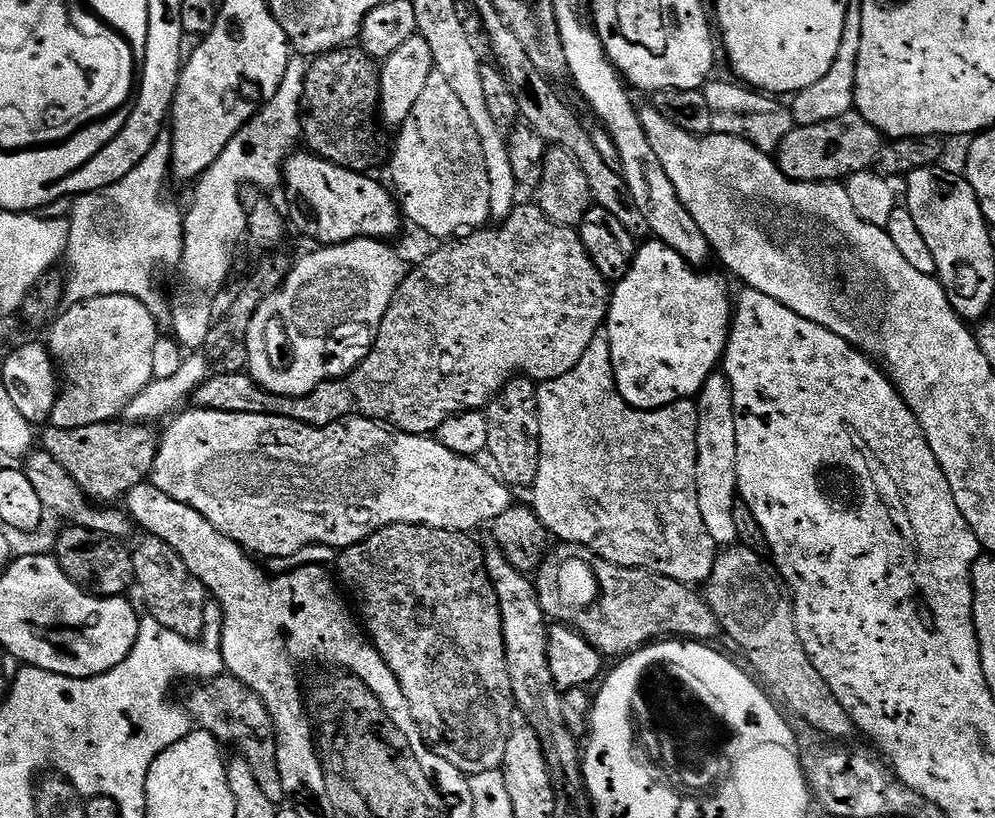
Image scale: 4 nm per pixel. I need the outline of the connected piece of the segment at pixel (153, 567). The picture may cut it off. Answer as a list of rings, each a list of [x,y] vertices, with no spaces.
[[[145,535],[144,540],[131,549],[132,565],[136,575],[135,587],[140,588],[144,595],[147,615],[153,616],[166,630],[174,630],[174,634],[182,634],[182,638],[196,640],[206,632],[204,623],[204,609],[206,607],[206,593],[204,587],[186,570],[186,562],[166,546],[157,536]]]

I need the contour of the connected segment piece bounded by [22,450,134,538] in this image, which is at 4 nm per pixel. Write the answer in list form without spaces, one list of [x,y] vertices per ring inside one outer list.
[[[33,450],[28,453],[26,463],[23,465],[23,472],[27,474],[31,485],[34,486],[35,493],[38,494],[39,500],[42,502],[45,513],[61,516],[62,519],[68,520],[69,525],[77,528],[85,528],[91,532],[97,532],[103,536],[111,536],[113,538],[125,538],[131,532],[134,532],[134,525],[127,511],[118,509],[116,506],[97,506],[93,501],[84,495],[84,491],[78,486],[78,482],[74,482],[74,478],[70,478],[70,474],[62,466],[58,466],[58,462],[54,462],[54,458],[50,458],[50,454],[43,450]]]

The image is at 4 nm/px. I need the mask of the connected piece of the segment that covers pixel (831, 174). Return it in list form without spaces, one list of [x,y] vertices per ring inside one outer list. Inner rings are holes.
[[[851,111],[840,120],[831,120],[818,126],[793,127],[792,132],[780,143],[780,149],[774,153],[774,159],[779,164],[782,174],[786,174],[786,178],[807,184],[831,184],[847,181],[849,176],[869,171],[875,165],[884,147],[886,147],[886,140],[882,133],[873,124],[866,122],[866,118]]]

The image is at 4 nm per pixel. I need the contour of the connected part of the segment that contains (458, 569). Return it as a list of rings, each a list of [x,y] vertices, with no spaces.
[[[391,524],[372,536],[367,536],[362,542],[343,549],[339,553],[340,576],[338,575],[339,583],[343,585],[346,592],[348,587],[347,595],[349,597],[352,595],[356,599],[355,611],[358,613],[359,623],[372,647],[386,662],[386,666],[390,666],[394,678],[398,678],[398,686],[402,686],[402,694],[406,694],[410,714],[414,714],[432,751],[443,760],[449,760],[458,771],[469,778],[474,774],[497,771],[503,765],[506,758],[506,738],[510,738],[514,711],[510,670],[506,662],[506,646],[502,634],[502,614],[498,610],[496,591],[484,565],[485,549],[479,548],[472,539],[471,535],[462,532],[447,532],[425,524]]]

